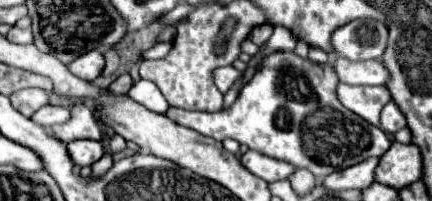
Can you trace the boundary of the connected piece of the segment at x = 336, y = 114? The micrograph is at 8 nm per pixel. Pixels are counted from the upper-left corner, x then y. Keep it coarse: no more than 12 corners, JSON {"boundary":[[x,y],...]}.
{"boundary":[[294,52],[262,62],[230,110],[170,108],[214,140],[316,180],[390,140]]}

